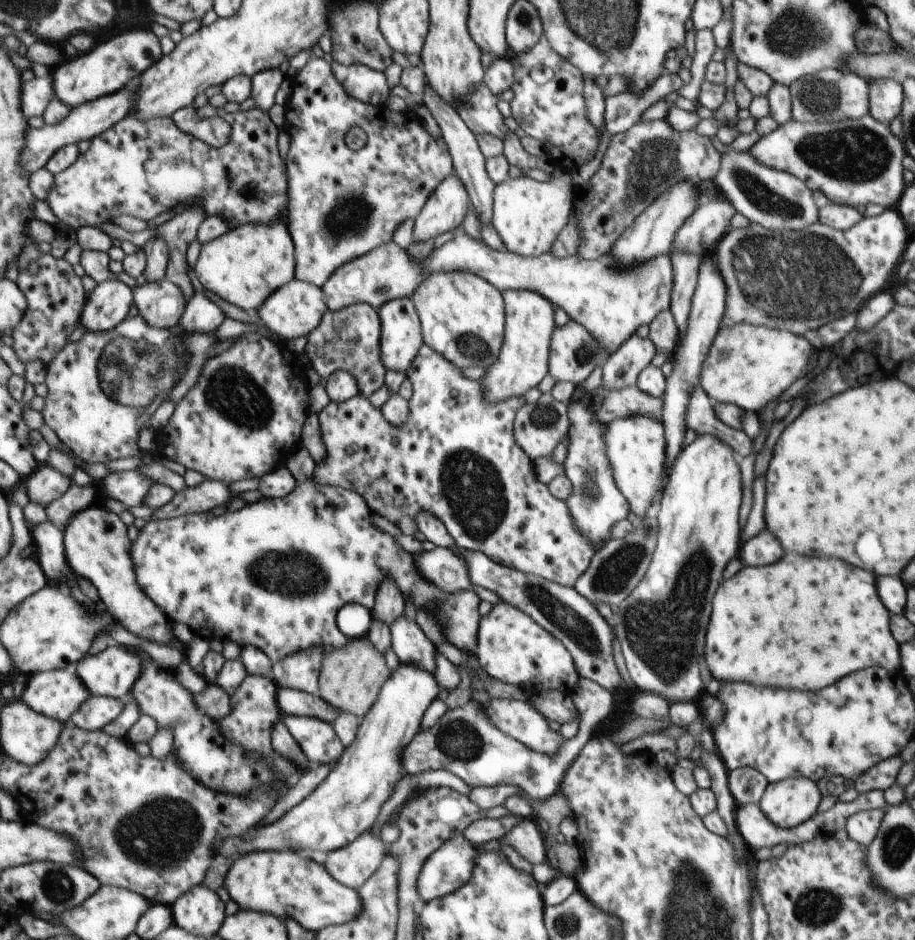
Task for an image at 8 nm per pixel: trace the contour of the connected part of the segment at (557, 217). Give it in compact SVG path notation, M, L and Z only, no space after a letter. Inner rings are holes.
M553 168L548 181L538 181L526 176L507 178L496 184L493 193L493 215L491 226L500 236L504 247L522 257L538 257L551 250L562 228L567 226L569 215L574 211L573 200L577 198L572 184L571 171L567 168Z

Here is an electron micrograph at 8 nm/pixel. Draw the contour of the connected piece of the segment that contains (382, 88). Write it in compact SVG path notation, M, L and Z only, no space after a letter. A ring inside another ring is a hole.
M334 59L332 64L336 77L344 84L349 94L372 105L386 104L390 89L383 72L359 63L344 65Z

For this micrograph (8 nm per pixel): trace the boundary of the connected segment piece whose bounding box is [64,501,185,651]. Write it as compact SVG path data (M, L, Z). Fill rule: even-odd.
M97 501L85 510L74 513L64 532L71 568L77 576L89 579L96 586L102 604L118 622L140 637L169 643L185 651L185 644L177 638L174 623L138 583L132 538L128 534L126 522L118 514Z

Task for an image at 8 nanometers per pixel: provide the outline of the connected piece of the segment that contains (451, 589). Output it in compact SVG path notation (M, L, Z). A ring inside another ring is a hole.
M438 547L430 552L423 551L420 554L412 555L413 562L417 564L417 570L421 572L422 576L429 580L430 583L436 584L438 588L449 594L468 591L471 588L470 580L467 576L467 569L465 563L449 548Z

